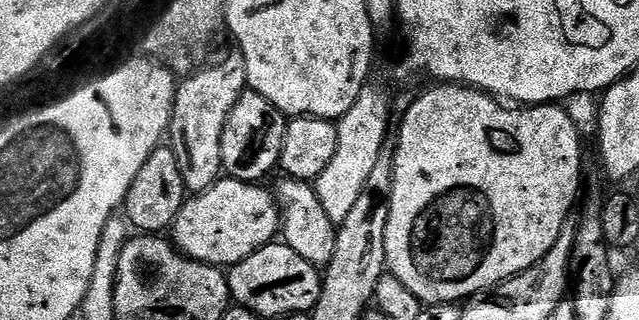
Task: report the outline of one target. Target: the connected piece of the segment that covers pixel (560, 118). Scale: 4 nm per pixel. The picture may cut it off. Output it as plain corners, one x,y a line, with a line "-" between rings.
449,82
430,86
423,96
414,96
410,105
401,113
402,125
398,128
398,144
394,150
394,181
392,182
392,202
388,214
388,230
386,231
386,262
389,275
400,278
412,294
427,304
453,304
465,301
477,292
485,292
488,288
495,288
514,276
519,276
552,246
556,246
556,238
560,238
560,230
571,219
570,211
579,203
578,187
582,184
582,140
578,137
578,128
574,120
565,112
565,107
553,104
535,104
522,106
518,112
509,112
509,107
503,106
489,92
479,92
476,88
468,88
463,84

